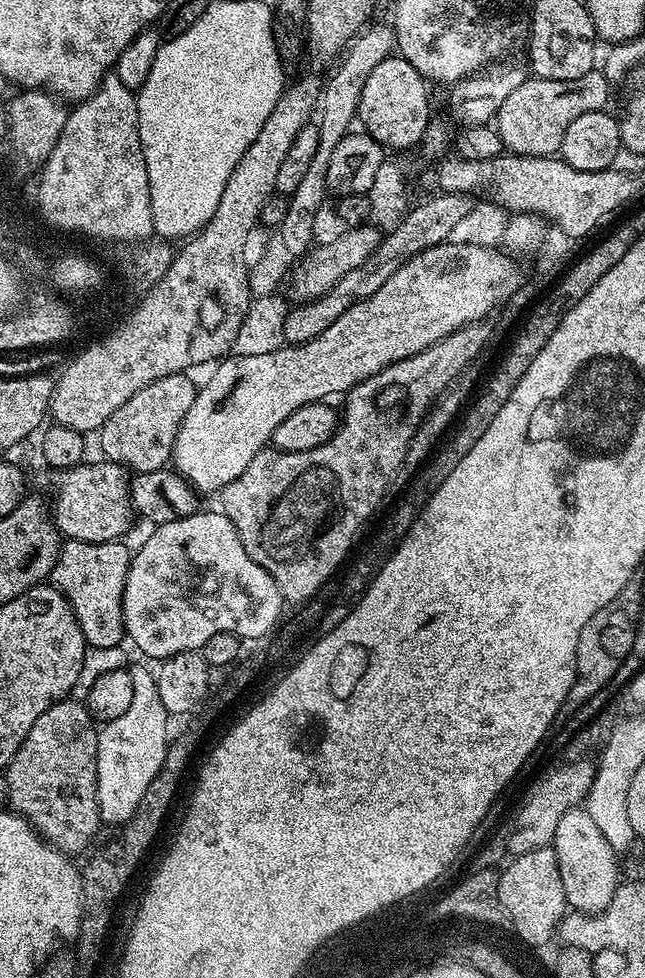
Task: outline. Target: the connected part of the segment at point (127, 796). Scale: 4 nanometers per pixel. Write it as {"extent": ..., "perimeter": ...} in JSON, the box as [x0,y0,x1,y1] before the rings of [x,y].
{"extent":[98,662,170,826],"perimeter":[[[136,662],[127,667],[133,683],[134,697],[129,710],[107,721],[99,729],[98,740],[98,804],[101,821],[122,826],[136,812],[148,786],[160,773],[168,752],[168,720],[170,714],[158,695],[153,669]]]}

